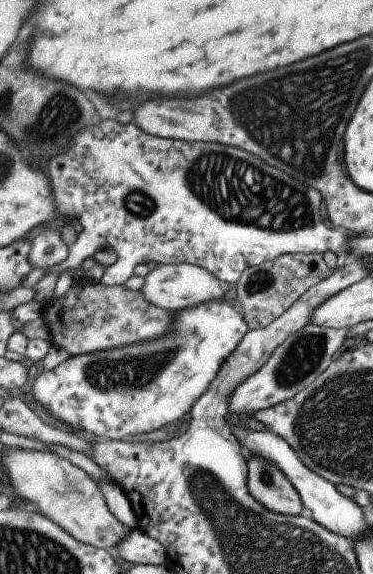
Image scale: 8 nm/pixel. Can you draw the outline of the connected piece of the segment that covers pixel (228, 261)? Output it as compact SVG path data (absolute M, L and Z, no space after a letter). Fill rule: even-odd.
M114 119L102 121L100 125L94 125L90 129L86 127L84 131L80 131L76 135L76 139L74 139L74 145L66 150L66 153L62 153L62 155L52 159L52 163L48 167L48 175L51 179L52 191L55 192L58 213L60 213L62 218L76 217L76 219L80 219L82 231L77 234L75 242L68 245L68 251L70 251L68 259L64 263L46 270L47 272L42 279L39 279L38 283L32 287L35 291L32 300L40 303L40 305L45 305L49 301L55 282L62 271L81 267L82 261L80 263L74 261L74 251L78 253L78 245L82 247L82 241L88 241L86 245L94 243L94 245L98 245L98 247L102 245L102 248L104 248L104 239L106 239L108 248L111 248L117 254L117 261L114 265L105 269L100 282L108 285L108 287L118 287L126 284L127 280L134 276L134 267L136 265L150 263L150 261L157 263L159 266L161 264L193 264L214 273L225 286L229 283L238 284L250 267L258 267L268 261L274 262L280 255L288 253L323 256L324 252L330 251L337 257L336 268L343 268L350 261L352 255L352 239L356 239L354 232L350 232L346 228L332 227L333 223L328 223L329 219L324 219L324 197L320 191L316 191L314 187L308 187L306 183L300 183L292 175L268 165L266 161L262 161L260 157L256 157L256 155L252 155L252 153L248 153L244 149L222 145L222 143L186 143L186 141L174 141L174 139L160 139L160 137L148 135L146 131L140 131L140 127L136 127L132 123L130 125L122 125L122 123L114 121Z

